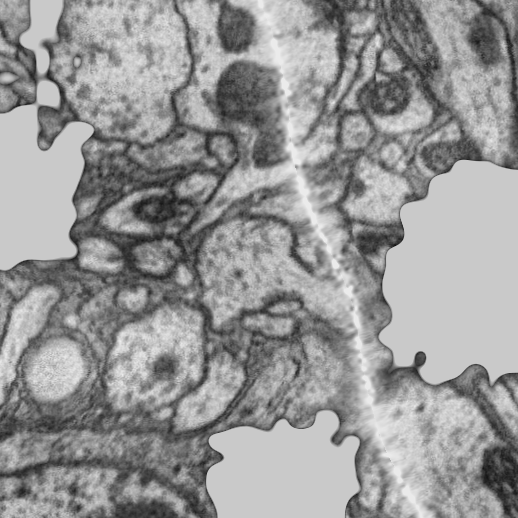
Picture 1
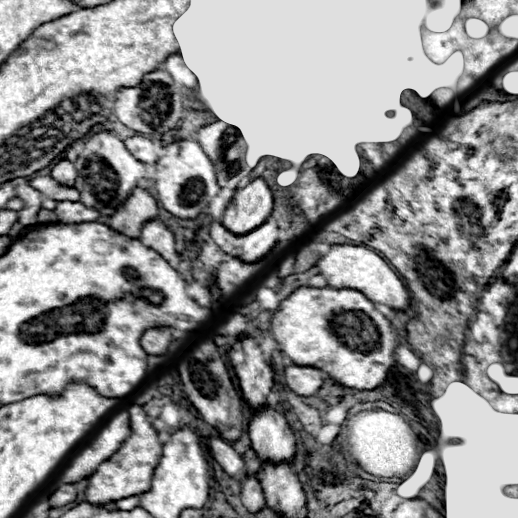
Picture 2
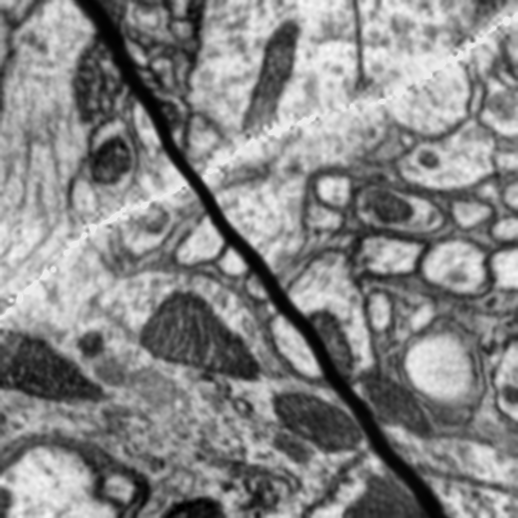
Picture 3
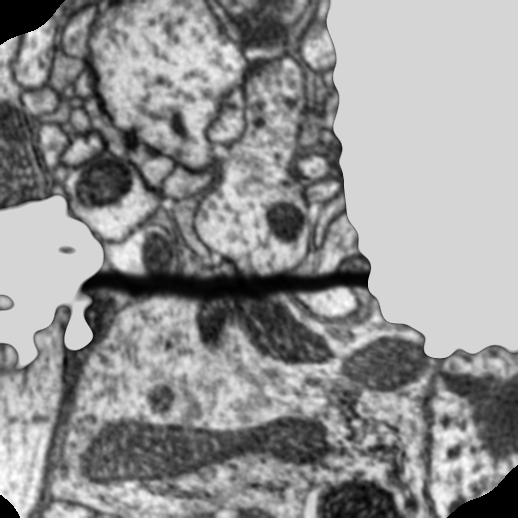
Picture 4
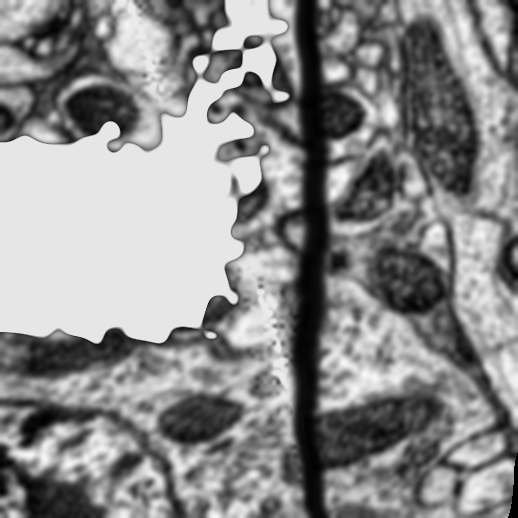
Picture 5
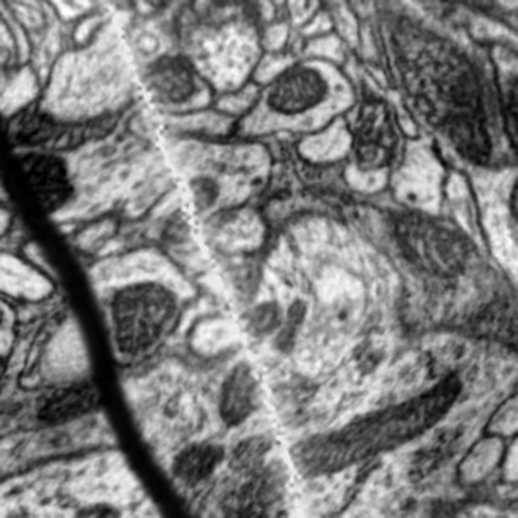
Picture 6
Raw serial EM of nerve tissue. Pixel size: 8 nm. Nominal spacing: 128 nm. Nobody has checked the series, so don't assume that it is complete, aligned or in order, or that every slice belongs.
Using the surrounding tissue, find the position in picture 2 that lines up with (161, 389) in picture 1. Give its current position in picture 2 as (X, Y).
(385, 335)

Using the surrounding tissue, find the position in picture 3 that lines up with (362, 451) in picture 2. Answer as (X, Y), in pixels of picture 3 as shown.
(448, 350)

